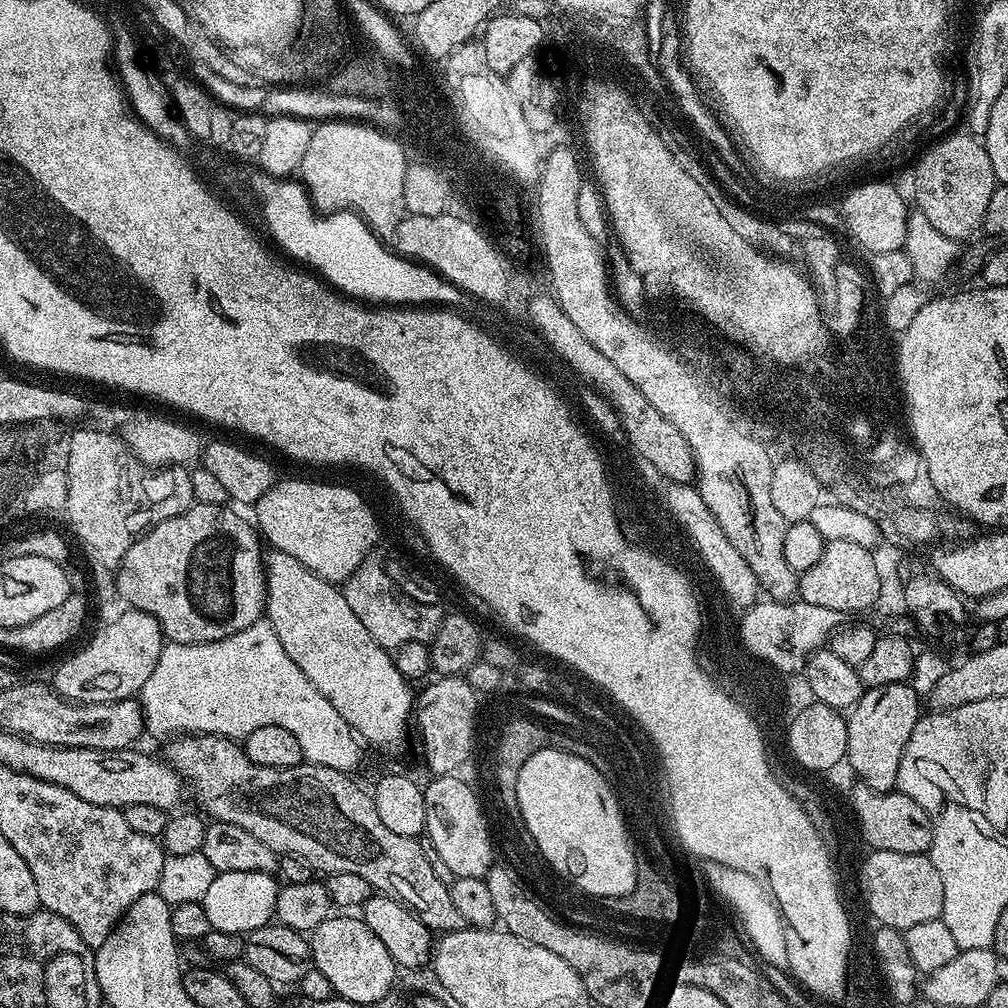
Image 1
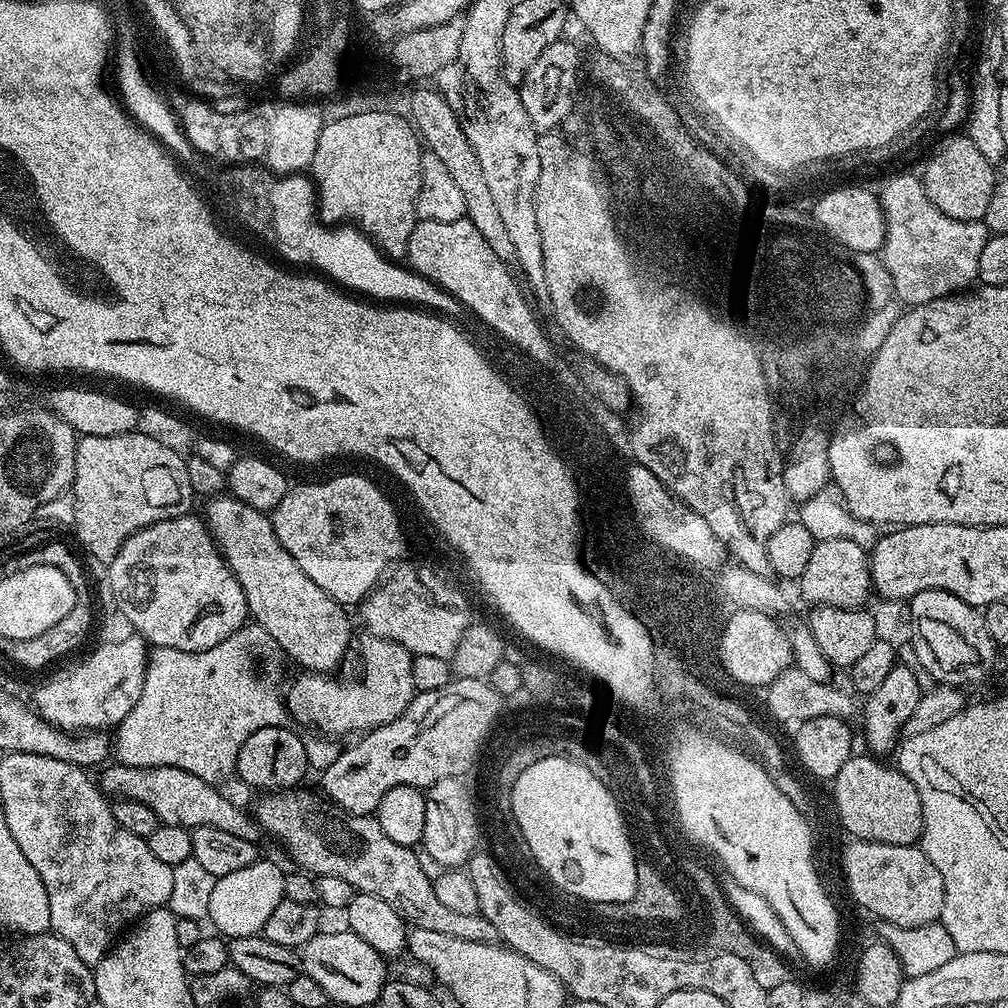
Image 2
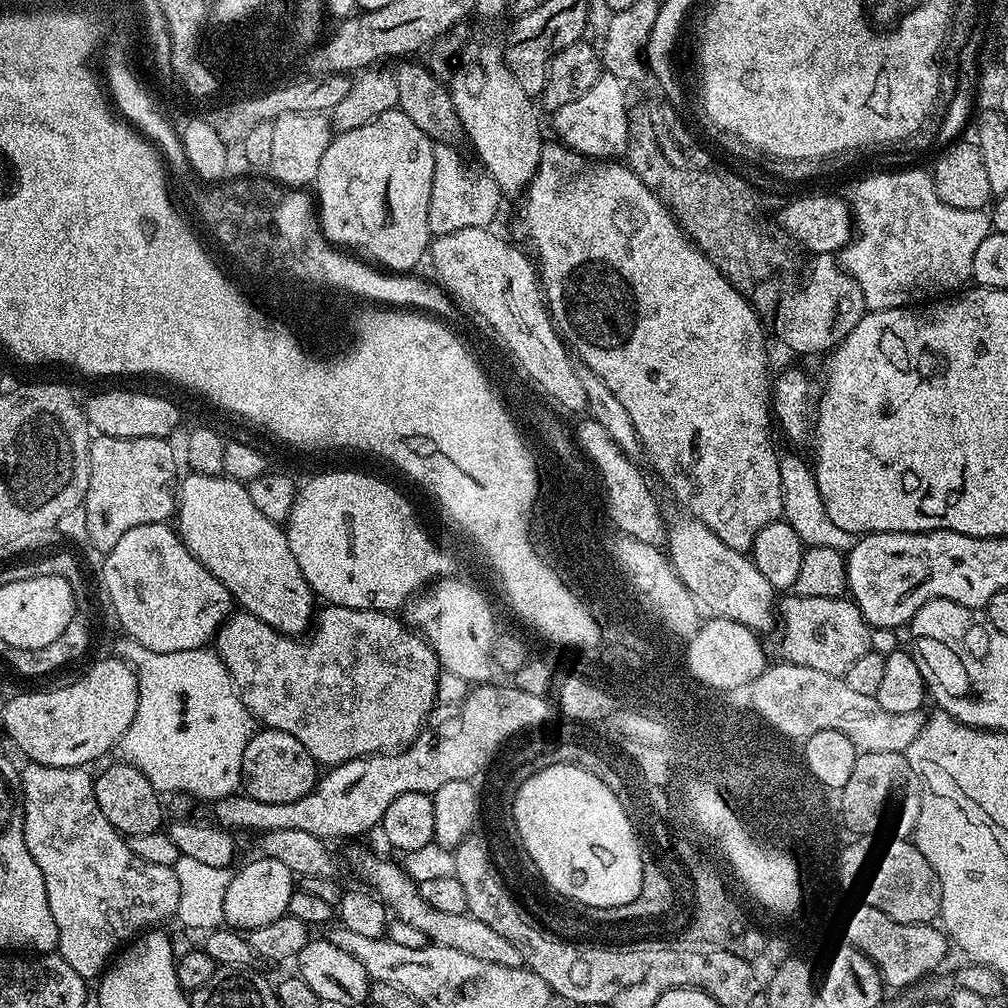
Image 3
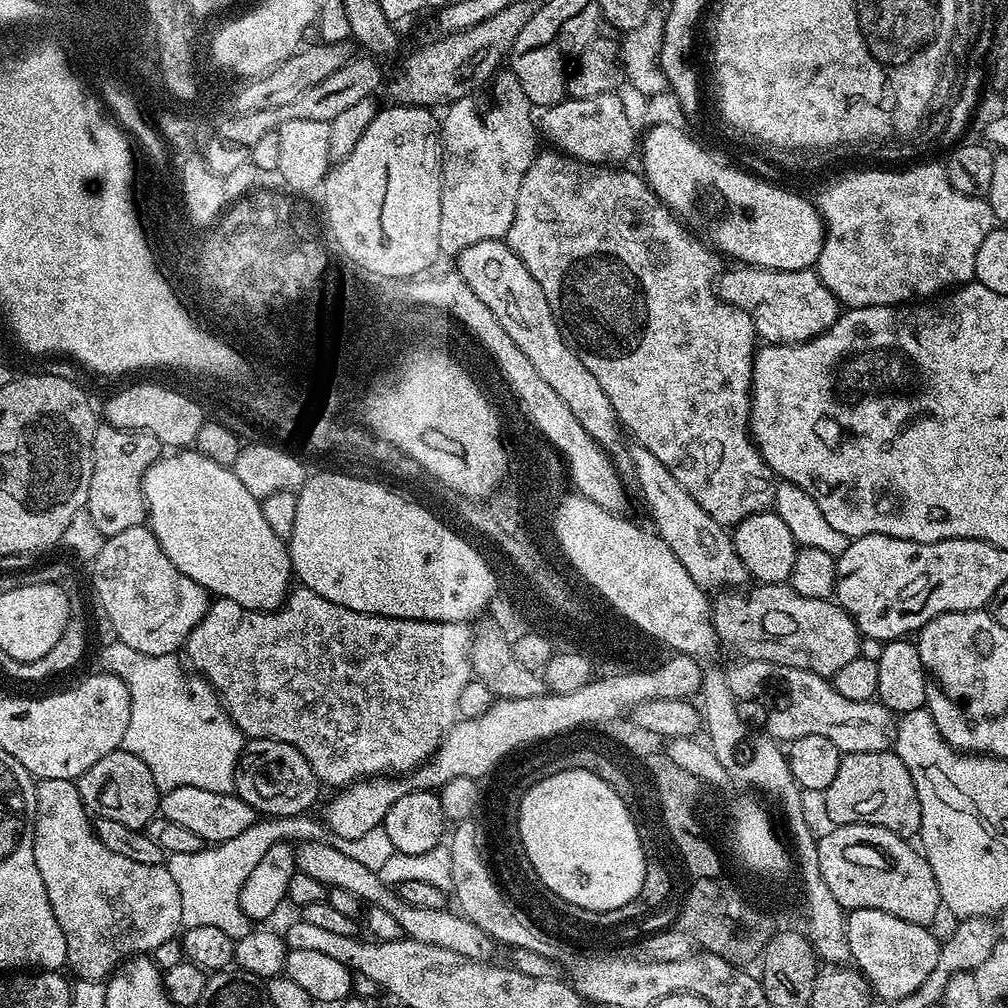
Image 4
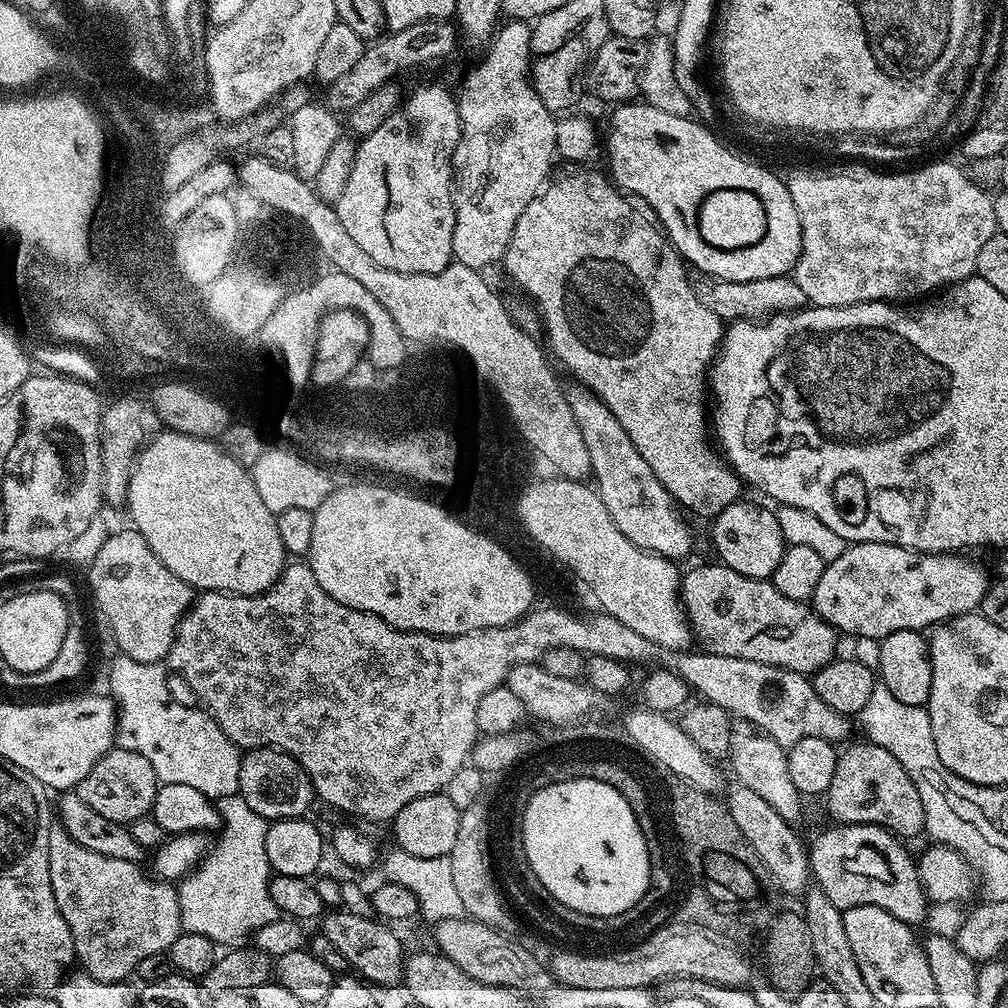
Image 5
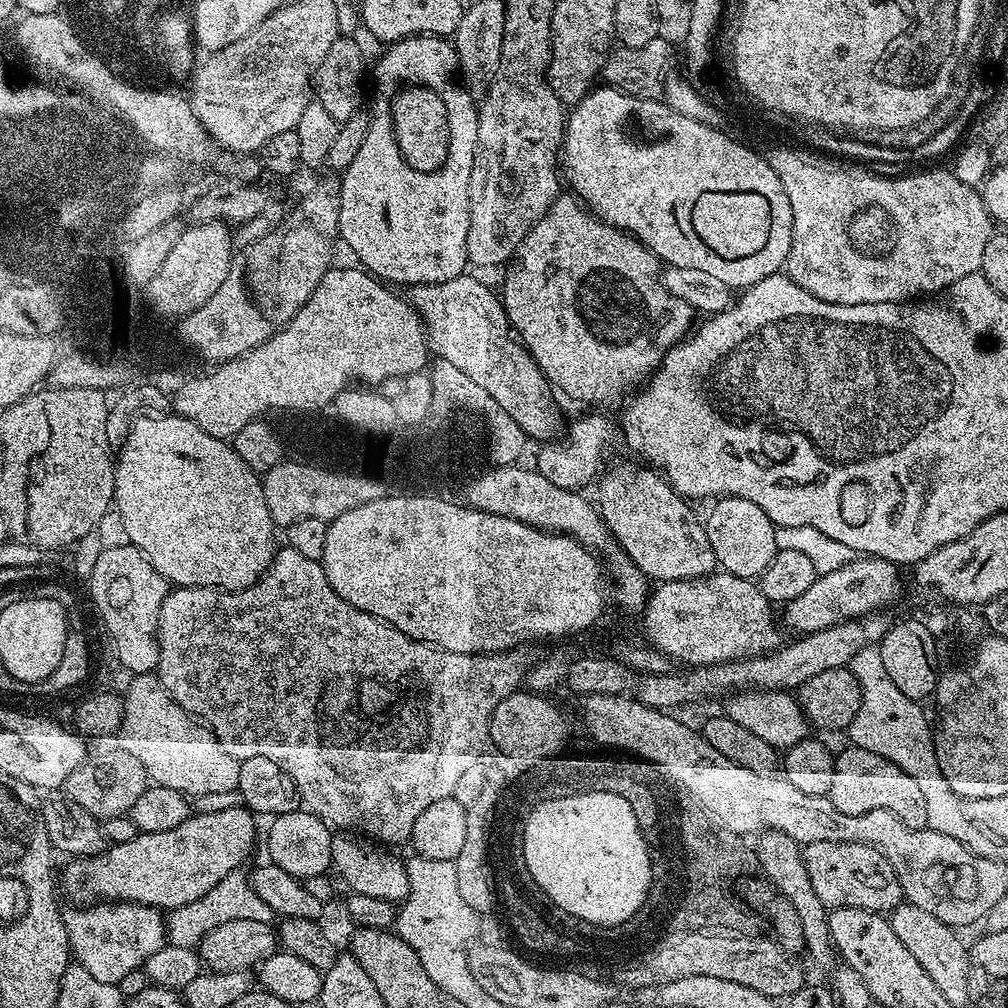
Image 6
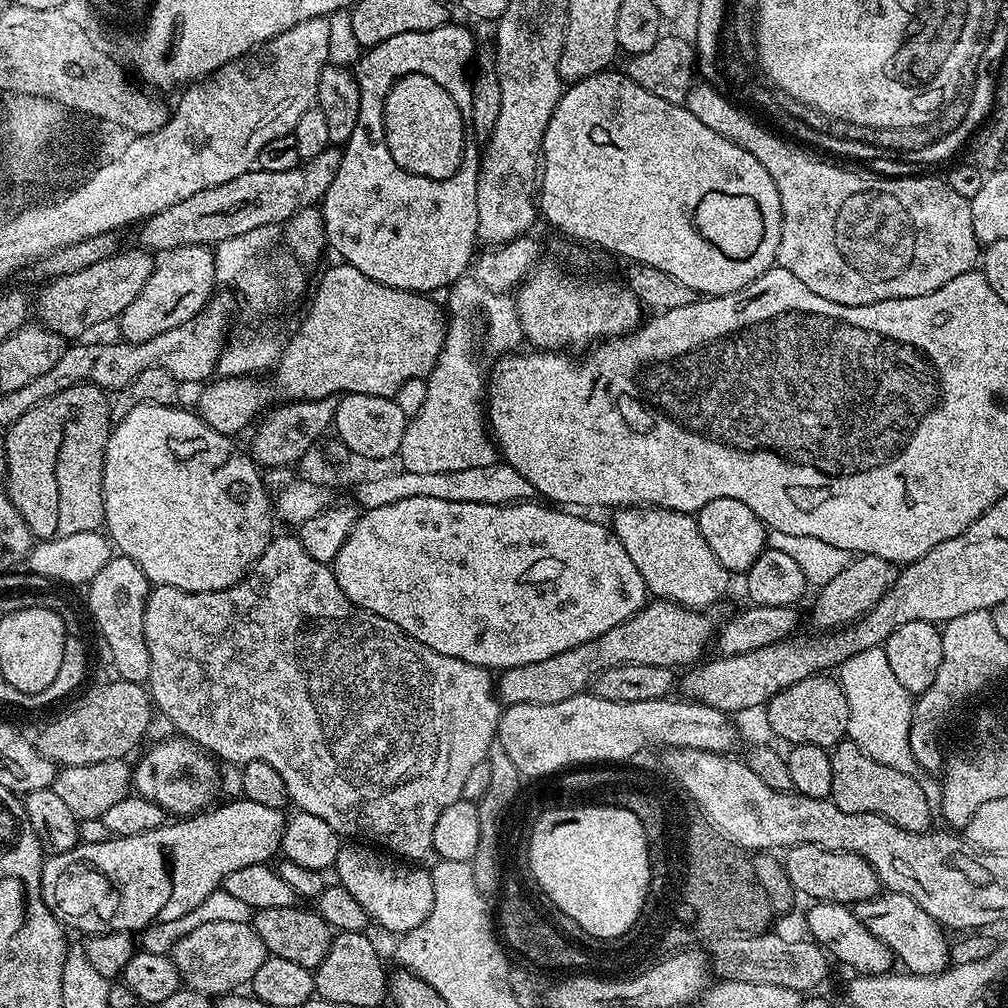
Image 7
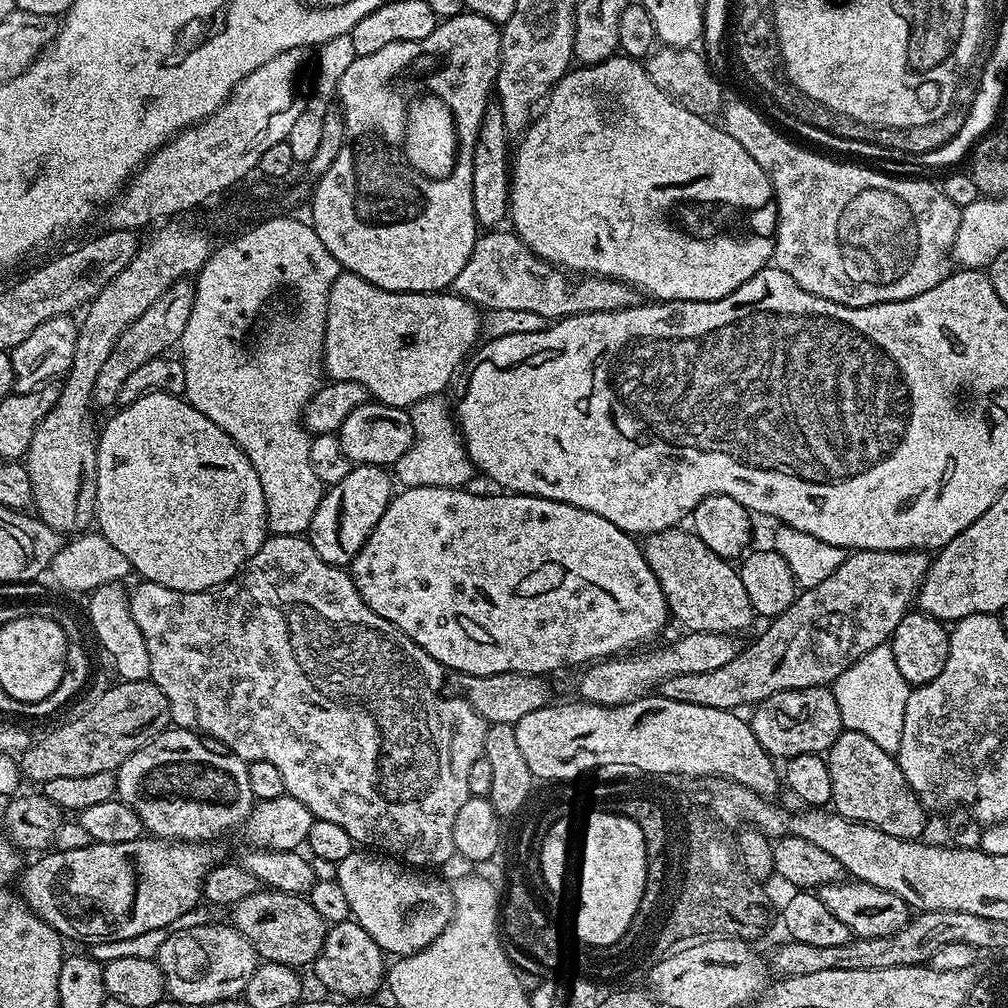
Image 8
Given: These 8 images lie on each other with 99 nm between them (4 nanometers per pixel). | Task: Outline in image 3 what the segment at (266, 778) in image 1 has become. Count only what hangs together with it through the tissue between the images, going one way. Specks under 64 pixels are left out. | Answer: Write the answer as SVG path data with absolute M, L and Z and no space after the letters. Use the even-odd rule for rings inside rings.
M352 848L348 852L348 864L365 880L367 887L384 901L385 908L395 919L410 922L433 944L441 944L450 950L462 950L462 954L471 954L473 958L482 958L482 962L494 962L494 966L507 968L525 967L520 951L497 934L486 922L478 922L478 918L462 914L445 914L442 910L434 910L422 898L419 883L407 875L399 863L387 860L384 856L375 856L364 848Z

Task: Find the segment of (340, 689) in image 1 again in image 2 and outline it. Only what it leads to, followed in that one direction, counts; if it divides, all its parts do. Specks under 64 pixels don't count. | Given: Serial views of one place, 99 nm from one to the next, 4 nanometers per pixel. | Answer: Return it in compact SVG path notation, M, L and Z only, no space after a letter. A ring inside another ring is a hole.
M230 494L209 499L207 504L208 531L212 533L216 547L224 555L224 560L246 594L251 619L259 624L262 630L266 630L266 634L270 634L277 649L280 647L294 663L301 664L301 669L325 674L335 673L335 668L343 662L348 647L351 644L353 647L354 644L352 624L344 613L347 612L345 605L330 598L330 594L326 594L326 590L322 590L318 582L310 582L310 578L306 578L306 570L302 570L302 566L298 566L298 562L294 562L294 558L290 558L290 554L278 542L278 534L274 534L272 521L265 513L254 510L254 506L246 506Z

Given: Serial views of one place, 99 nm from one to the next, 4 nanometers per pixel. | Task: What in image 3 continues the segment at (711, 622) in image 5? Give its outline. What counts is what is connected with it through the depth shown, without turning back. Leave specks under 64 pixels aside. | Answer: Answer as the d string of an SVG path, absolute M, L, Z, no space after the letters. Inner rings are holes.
M785 596L788 597L785 600L783 597L778 604L778 624L784 627L780 632L780 652L787 663L810 666L810 670L822 670L822 674L842 678L850 665L871 649L873 629L850 598Z

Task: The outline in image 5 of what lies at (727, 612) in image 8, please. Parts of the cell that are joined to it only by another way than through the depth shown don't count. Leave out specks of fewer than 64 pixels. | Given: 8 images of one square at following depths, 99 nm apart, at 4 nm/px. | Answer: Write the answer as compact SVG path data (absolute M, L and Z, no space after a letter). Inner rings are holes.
M575 386L568 388L568 405L582 430L582 442L590 450L591 475L596 476L594 487L599 492L614 526L647 552L653 552L673 562L680 562L683 556L692 552L692 532L683 520L681 509L671 494L658 482L654 470L646 466L646 458L638 454L630 434L622 430L622 422L601 401L591 388Z

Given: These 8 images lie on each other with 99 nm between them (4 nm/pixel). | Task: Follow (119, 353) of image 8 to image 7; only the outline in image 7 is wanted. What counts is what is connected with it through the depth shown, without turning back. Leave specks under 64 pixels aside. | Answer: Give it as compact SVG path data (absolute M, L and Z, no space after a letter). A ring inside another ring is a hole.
M188 245L161 251L155 259L153 271L156 280L142 286L142 294L118 318L120 332L129 344L141 344L164 334L183 322L190 321L204 308L214 279L215 253L207 245Z

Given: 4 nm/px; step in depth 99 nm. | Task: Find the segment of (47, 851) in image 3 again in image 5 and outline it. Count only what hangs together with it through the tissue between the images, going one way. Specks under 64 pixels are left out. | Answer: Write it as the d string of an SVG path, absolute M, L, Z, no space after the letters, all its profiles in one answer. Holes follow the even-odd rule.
M56 826L48 833L48 869L50 886L58 902L66 926L74 938L76 960L87 975L95 980L118 984L127 981L135 973L138 962L150 954L165 953L174 940L183 933L181 908L178 906L178 890L167 881L155 880L151 875L144 876L139 863L131 864L122 858L106 858L106 854L94 854L86 846L78 846L70 834Z

